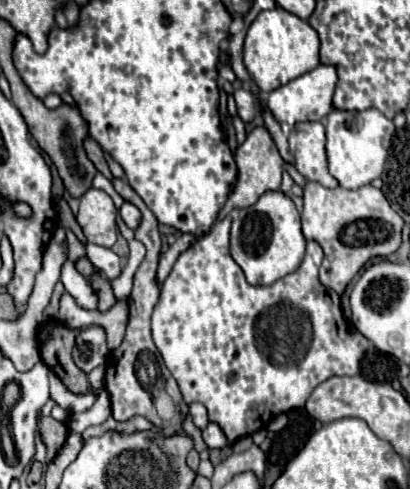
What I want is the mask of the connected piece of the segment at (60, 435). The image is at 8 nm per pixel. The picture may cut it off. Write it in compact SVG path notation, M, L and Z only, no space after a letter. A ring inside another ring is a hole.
M42 419L40 421L40 433L42 433L42 441L48 447L46 461L50 463L56 457L56 453L60 451L60 447L64 445L70 429L68 429L68 425L64 421L58 421L58 419Z

